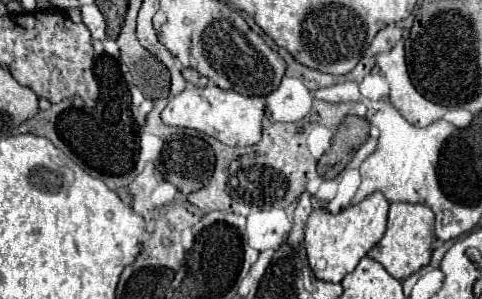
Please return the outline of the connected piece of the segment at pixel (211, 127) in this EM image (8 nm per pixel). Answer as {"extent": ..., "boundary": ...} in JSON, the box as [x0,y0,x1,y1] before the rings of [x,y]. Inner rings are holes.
{"extent":[160,84,264,146],"boundary":[[[188,84],[184,92],[174,96],[166,104],[160,118],[168,126],[192,128],[192,130],[204,132],[228,146],[252,146],[260,140],[262,118],[264,118],[264,98],[242,96],[234,90],[220,90],[214,84],[208,84],[204,88],[196,88]]]}

